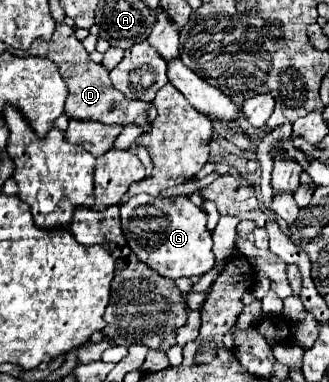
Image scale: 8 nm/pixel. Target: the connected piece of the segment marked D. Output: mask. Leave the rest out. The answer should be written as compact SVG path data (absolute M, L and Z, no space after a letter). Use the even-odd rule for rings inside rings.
M57 24L53 38L49 42L45 40L35 40L31 44L29 50L23 52L25 56L45 56L51 58L57 66L61 76L65 78L67 86L69 86L69 96L65 102L65 114L69 118L77 118L77 120L97 120L103 124L143 124L147 126L147 110L149 110L149 102L143 100L129 100L125 98L119 90L113 88L111 78L109 78L109 70L103 64L95 64L93 60L87 60L89 54L83 48L83 44L75 38L73 28L67 24Z

